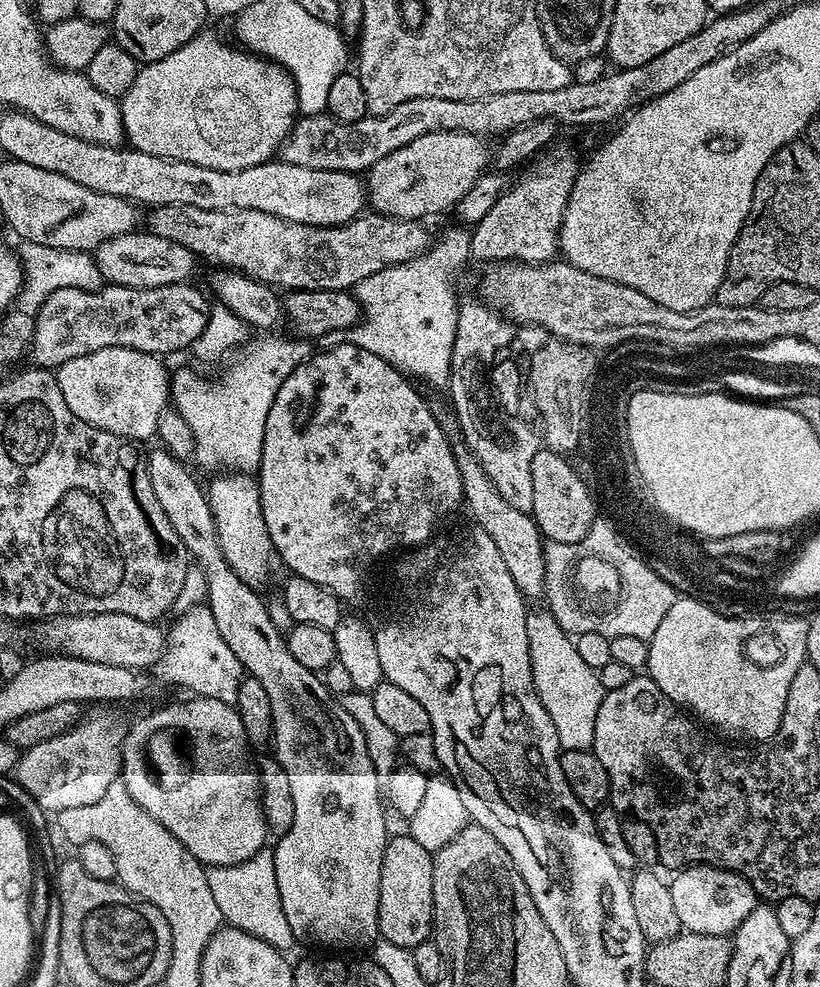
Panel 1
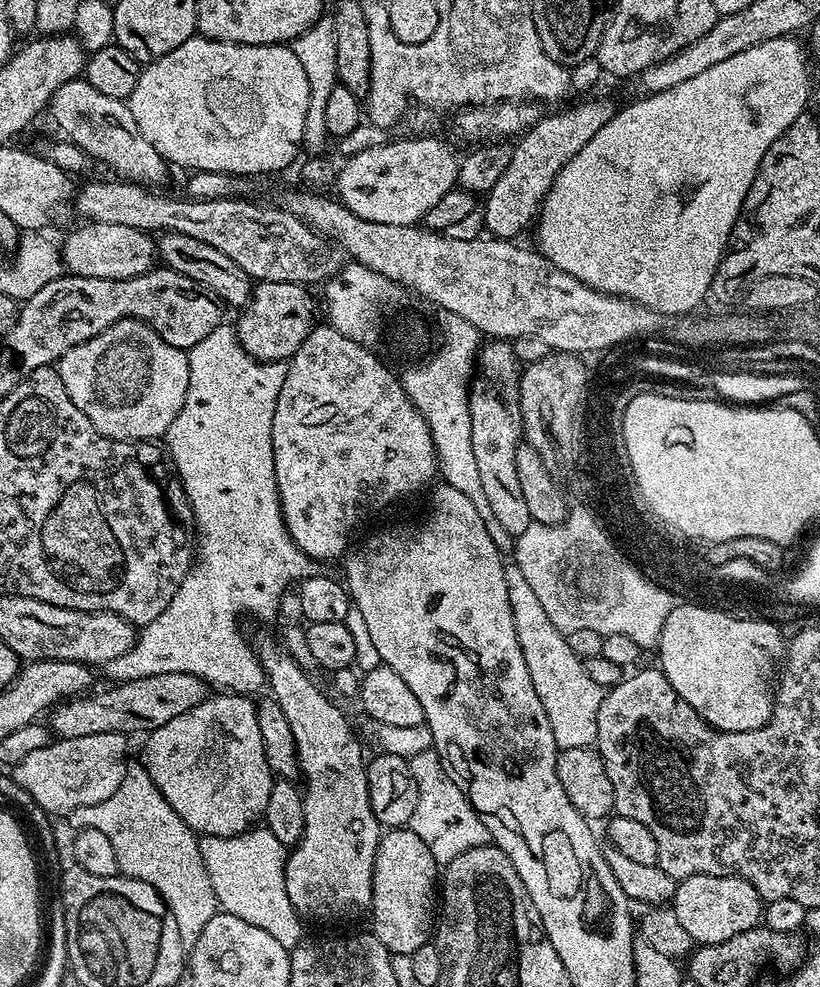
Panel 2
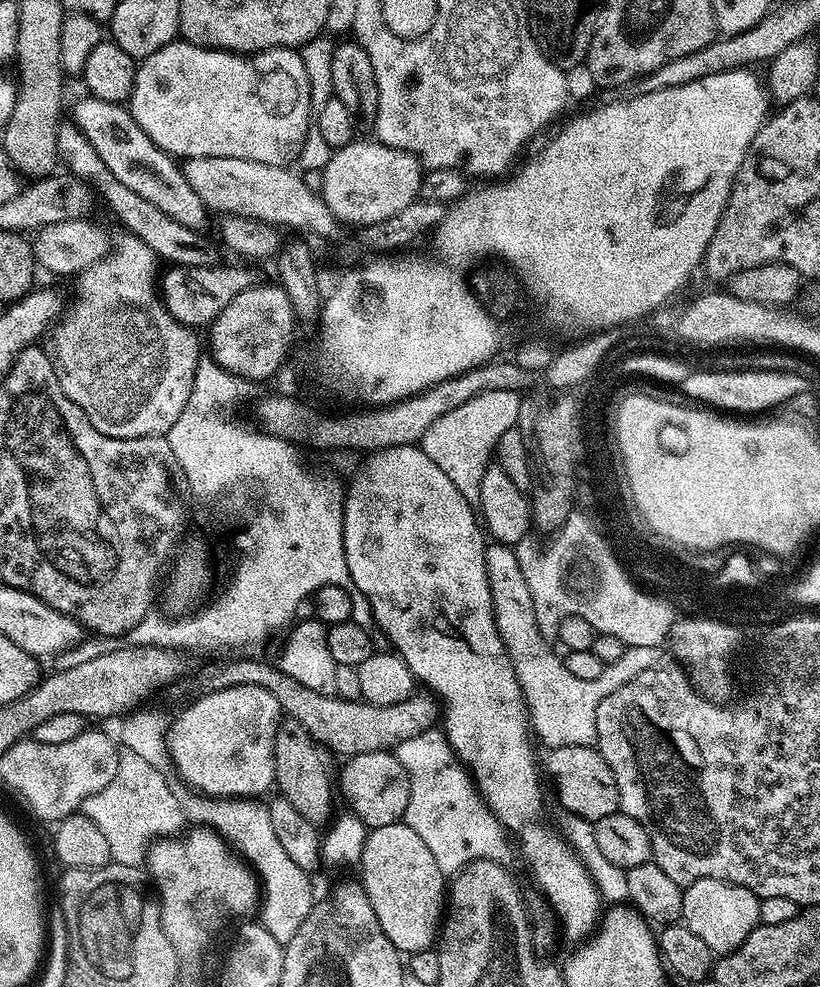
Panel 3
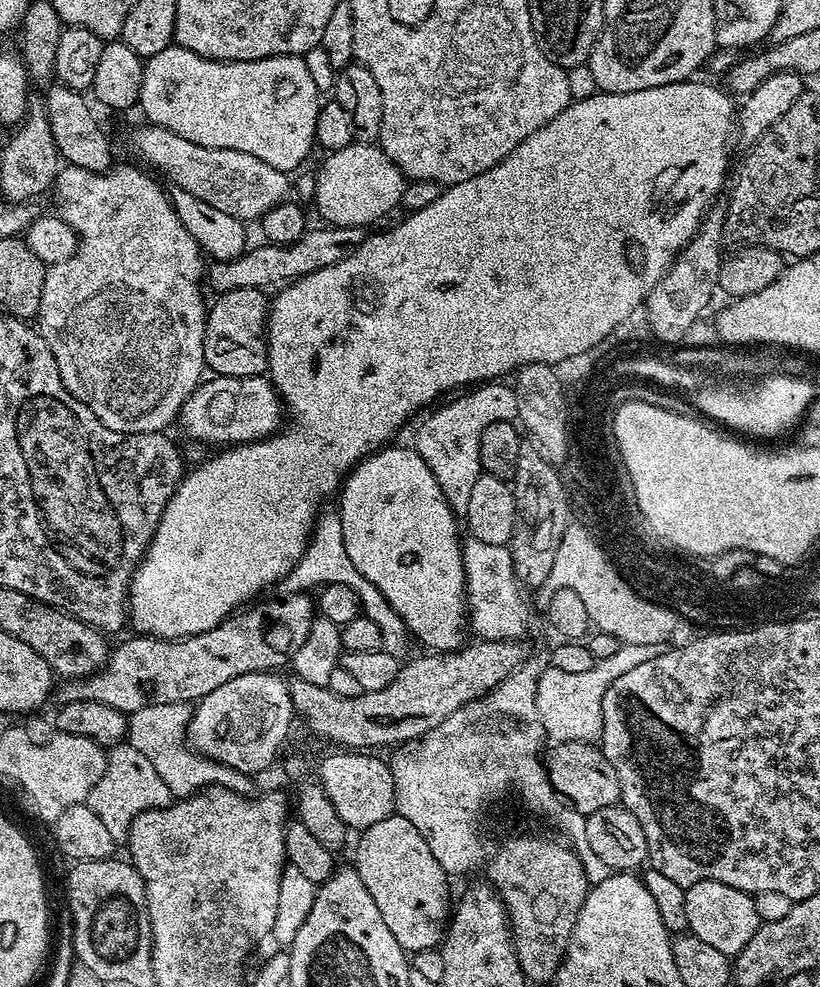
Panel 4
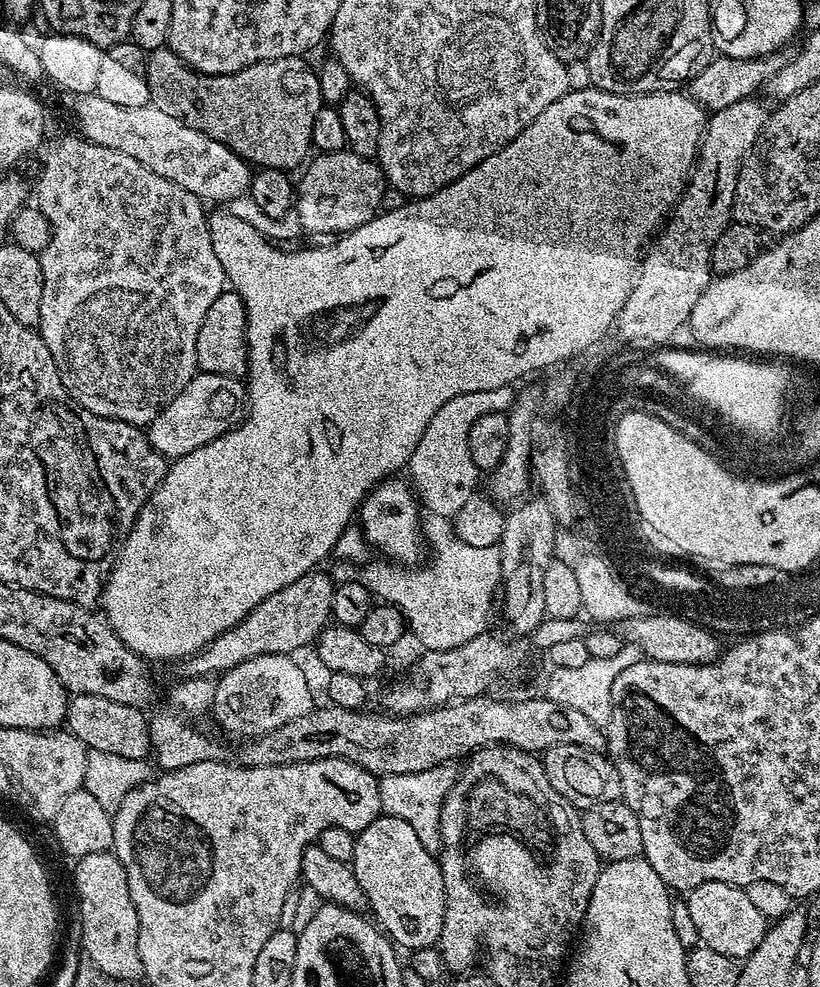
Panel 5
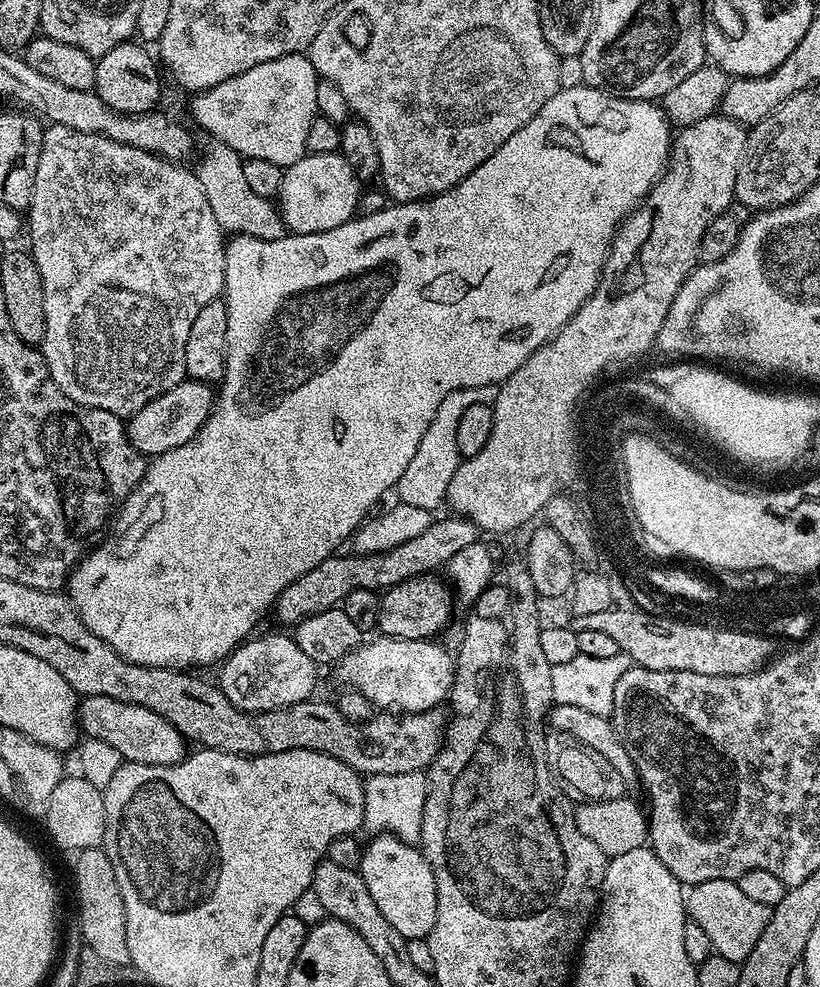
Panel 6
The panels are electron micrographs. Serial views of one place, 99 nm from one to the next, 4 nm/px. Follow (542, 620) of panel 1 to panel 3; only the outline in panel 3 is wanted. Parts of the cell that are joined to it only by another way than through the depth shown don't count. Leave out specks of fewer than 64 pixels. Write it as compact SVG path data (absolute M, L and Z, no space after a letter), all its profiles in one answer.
M489 543L486 547L486 570L490 578L496 624L503 633L508 657L512 660L516 677L527 699L528 717L532 722L535 739L541 745L544 743L548 750L558 746L595 745L598 706L602 706L602 698L614 694L618 686L626 686L630 678L638 678L642 670L661 667L665 663L665 649L641 644L633 648L625 647L618 662L606 664L600 677L585 682L566 670L561 653L556 653L548 645L549 637L541 632L534 612L534 598L530 598L530 586L526 586L522 566L518 566L515 547Z

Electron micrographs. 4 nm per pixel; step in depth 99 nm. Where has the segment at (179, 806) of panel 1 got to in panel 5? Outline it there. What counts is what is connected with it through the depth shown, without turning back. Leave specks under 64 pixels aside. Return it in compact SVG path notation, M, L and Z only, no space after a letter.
M262 654L258 658L238 662L238 666L223 673L216 680L217 693L210 709L211 715L216 715L221 730L240 736L241 741L252 740L311 712L314 701L308 676L292 660L295 659L291 655Z

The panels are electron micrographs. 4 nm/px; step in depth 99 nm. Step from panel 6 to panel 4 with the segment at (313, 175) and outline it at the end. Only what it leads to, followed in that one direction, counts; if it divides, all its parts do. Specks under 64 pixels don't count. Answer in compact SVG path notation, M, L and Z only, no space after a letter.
M354 142L323 158L324 165L316 176L316 208L324 219L321 221L332 226L364 228L400 208L406 177L375 143Z

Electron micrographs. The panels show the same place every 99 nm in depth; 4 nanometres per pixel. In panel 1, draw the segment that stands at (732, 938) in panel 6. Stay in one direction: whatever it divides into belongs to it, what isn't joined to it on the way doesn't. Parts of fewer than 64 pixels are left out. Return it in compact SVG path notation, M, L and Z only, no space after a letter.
M691 864L689 868L679 869L673 876L676 877L671 877L670 894L674 897L678 922L685 932L731 937L758 906L756 891L737 872L709 864Z

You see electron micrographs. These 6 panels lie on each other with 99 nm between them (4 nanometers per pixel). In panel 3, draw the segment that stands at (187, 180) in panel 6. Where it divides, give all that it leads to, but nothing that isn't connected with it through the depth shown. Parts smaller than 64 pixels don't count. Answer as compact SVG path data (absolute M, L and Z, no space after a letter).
M124 234L121 240L117 239L112 251L104 259L99 260L94 266L90 266L86 271L81 272L79 276L75 277L76 296L80 301L77 302L76 309L73 312L71 309L59 321L58 327L50 336L50 341L52 340L52 348L50 347L52 363L56 366L56 373L66 398L70 398L70 402L77 404L88 415L94 430L114 438L122 438L123 440L142 438L143 436L164 436L170 430L170 426L174 426L174 422L178 422L178 414L182 414L182 409L190 398L190 390L194 386L194 374L198 370L199 360L202 357L200 340L196 337L199 335L193 329L186 327L182 322L175 320L168 313L168 308L165 306L158 291L156 260L158 261L156 251L146 241L140 240L139 237Z

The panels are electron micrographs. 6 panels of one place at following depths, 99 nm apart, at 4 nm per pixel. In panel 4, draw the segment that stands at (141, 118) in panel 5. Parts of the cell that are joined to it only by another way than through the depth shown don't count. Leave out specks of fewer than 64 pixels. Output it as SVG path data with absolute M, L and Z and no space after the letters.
M147 122L141 125L141 128L132 132L132 148L145 160L143 163L153 164L157 168L155 171L165 181L173 180L171 183L175 187L194 194L194 198L209 206L223 210L239 220L256 222L274 206L289 199L289 173L280 172L274 166L266 166L262 158L254 158L254 154L242 154L242 150L198 146L180 134L174 134L174 130L166 130Z

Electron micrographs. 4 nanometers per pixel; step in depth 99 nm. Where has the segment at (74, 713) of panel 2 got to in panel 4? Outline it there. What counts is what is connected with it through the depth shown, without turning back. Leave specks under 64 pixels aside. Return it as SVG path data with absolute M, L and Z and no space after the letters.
M477 639L476 644L469 643L455 652L424 654L428 656L409 659L401 663L398 678L394 678L386 690L363 692L354 698L342 698L328 687L314 685L293 675L288 680L292 711L299 723L301 720L314 735L348 750L380 750L376 748L419 740L434 730L438 722L450 718L454 710L479 701L499 684L501 687L512 671L529 659L527 646L516 640L519 639Z

